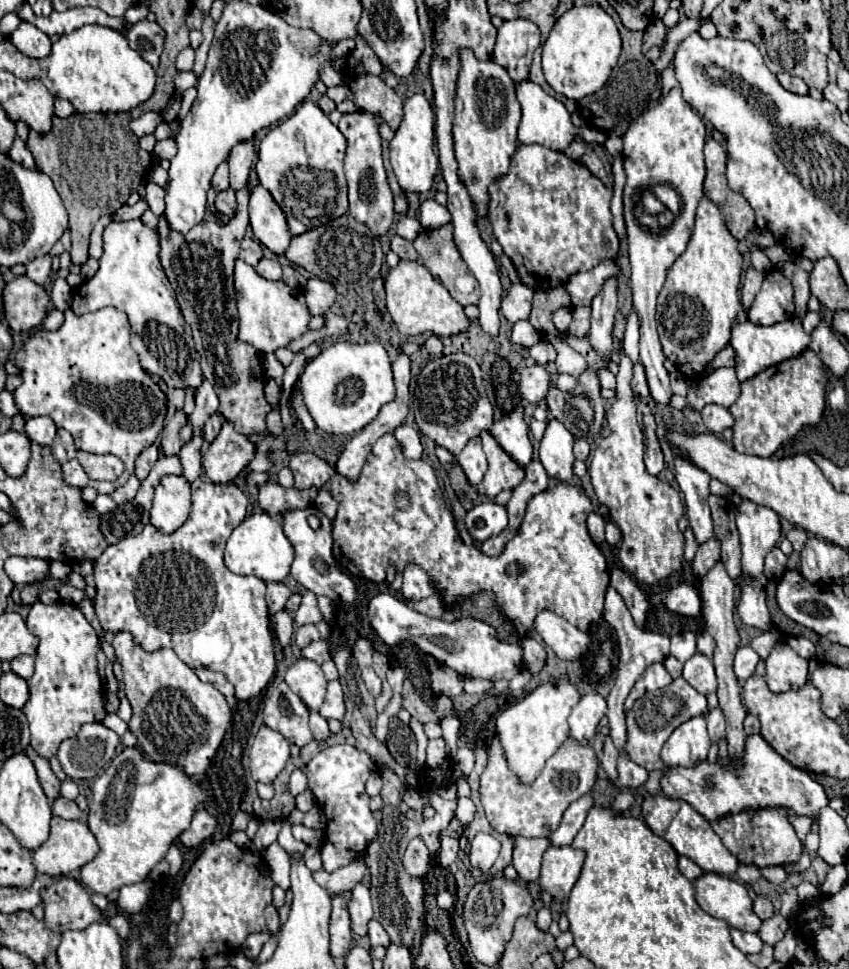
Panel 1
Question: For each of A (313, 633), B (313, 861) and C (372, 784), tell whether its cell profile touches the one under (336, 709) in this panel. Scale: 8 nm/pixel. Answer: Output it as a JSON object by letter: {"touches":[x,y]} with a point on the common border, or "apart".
{"A":"apart","B":"apart","C":"apart"}

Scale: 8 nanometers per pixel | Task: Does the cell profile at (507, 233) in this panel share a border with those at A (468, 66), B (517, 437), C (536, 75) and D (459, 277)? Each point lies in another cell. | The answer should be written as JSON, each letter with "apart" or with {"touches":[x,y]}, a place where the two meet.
{"A":{"touches":[498,179]},"B":"apart","C":"apart","D":"apart"}

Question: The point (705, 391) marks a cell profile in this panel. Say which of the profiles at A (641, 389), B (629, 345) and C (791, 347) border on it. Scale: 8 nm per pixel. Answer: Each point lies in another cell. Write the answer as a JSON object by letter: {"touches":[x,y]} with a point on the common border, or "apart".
{"A":"apart","B":"apart","C":{"touches":[736,375]}}

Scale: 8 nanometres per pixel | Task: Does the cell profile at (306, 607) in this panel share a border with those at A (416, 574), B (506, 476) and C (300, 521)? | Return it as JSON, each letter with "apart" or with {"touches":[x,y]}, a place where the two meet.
{"A":"apart","B":"apart","C":{"touches":[311,591]}}

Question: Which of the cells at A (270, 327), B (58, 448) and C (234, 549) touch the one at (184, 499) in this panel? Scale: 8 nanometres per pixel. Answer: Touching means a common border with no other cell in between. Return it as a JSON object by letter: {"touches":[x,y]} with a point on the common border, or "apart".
{"A":"apart","B":"apart","C":"apart"}

